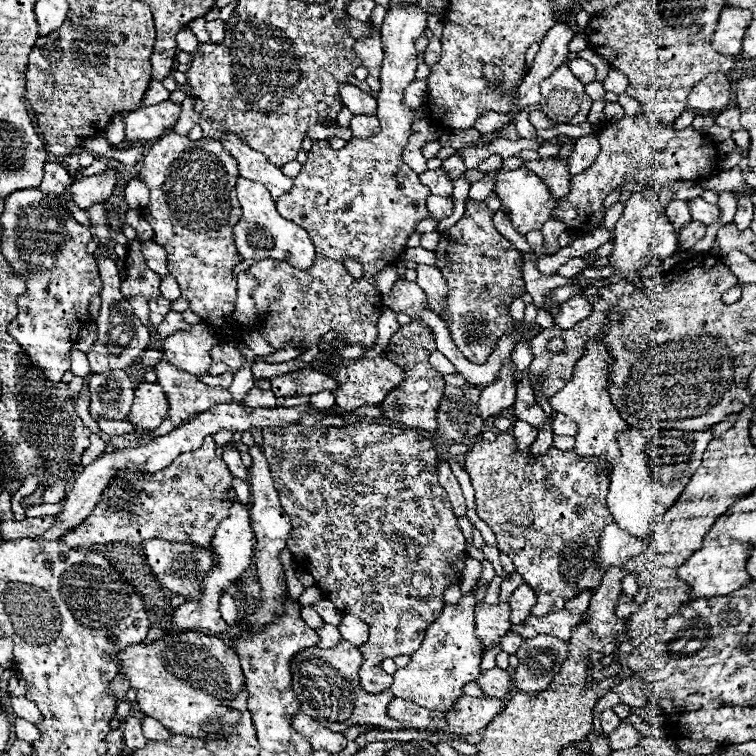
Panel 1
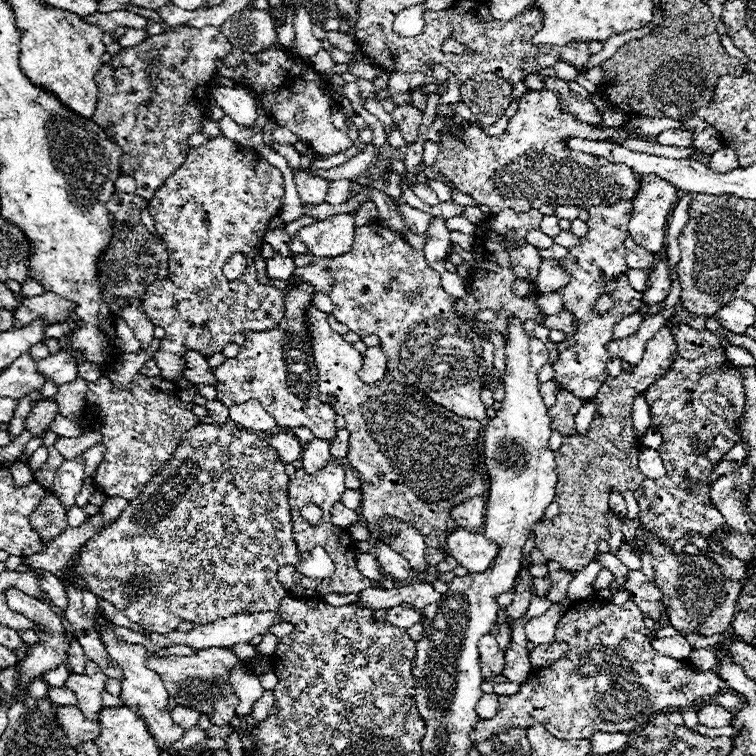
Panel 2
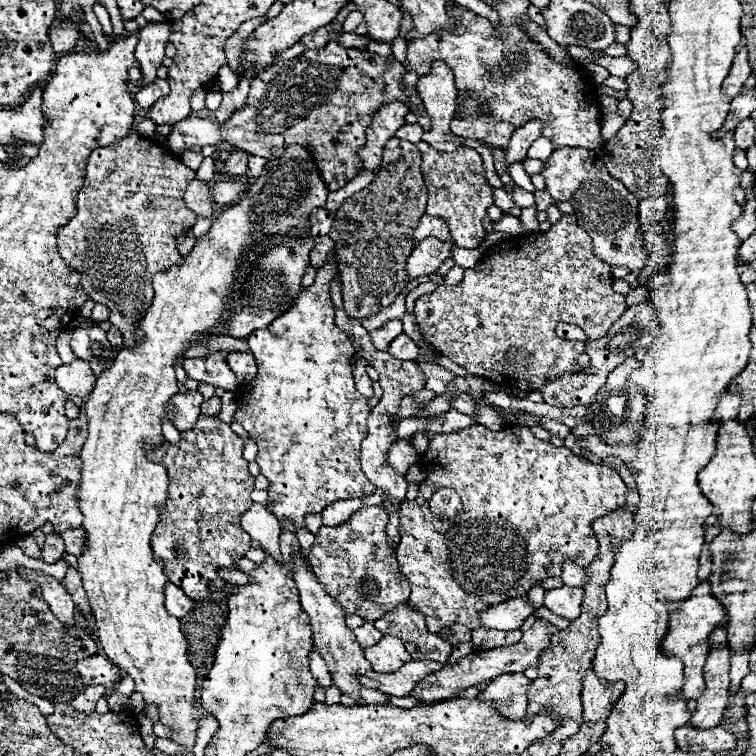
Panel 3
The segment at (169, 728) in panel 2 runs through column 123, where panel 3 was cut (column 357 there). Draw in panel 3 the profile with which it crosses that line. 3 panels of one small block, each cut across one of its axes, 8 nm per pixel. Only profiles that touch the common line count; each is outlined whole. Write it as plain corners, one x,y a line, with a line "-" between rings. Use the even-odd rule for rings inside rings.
294,554
294,580
298,584
300,590
300,602
302,602
302,610
308,614
310,618
310,626
312,626
312,638
314,644
318,644
318,650
322,652
322,658
328,664
328,670
334,678
334,684
340,688
342,694
348,694
352,698
356,698
358,704
364,704
364,700
360,698
360,684
356,680
356,674
366,674
370,672
370,662
364,658
362,654
362,646
356,642
356,636
352,634
352,630
346,626
346,618
344,618
344,608
340,606
338,600
334,600
332,596
328,596
322,588
322,584
318,582
316,574
312,572
308,558
304,554

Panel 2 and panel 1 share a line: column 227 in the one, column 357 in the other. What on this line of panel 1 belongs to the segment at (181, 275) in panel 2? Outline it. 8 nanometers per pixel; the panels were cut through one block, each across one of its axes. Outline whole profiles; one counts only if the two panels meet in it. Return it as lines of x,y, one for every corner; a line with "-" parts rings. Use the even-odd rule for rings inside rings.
398,6
388,8
386,18
382,24
382,48
384,48
384,62
380,70
380,82
382,90
378,94
378,110
376,118
380,120
380,132
372,138
352,138
342,150
332,150
328,140
314,140
312,150
308,152
306,162
302,164
302,172
294,178
294,188
286,192
282,198
278,198
276,208
278,212
302,226
316,248
316,260
314,266
308,270
298,270
290,266
288,262
264,258
258,260
254,266
246,270
248,276
252,276
258,284
252,292
252,300
256,304
256,316
258,316
258,334
264,336
272,348
284,348
288,342
294,342
296,346
310,348
314,344
320,344
322,336
328,332
336,332
336,338
346,342
348,346
358,344
362,348
370,348
374,340
378,338
376,322
382,314
382,294
376,288
376,274
382,272
386,266
394,264
394,260
400,260
406,252
406,240
412,232
416,232
416,224
430,216
426,210
426,198
430,196
430,190
418,182
418,174
414,174
404,162
402,162
402,150
410,138
412,122
418,120
416,110
406,106
404,92
406,86
414,80
416,72
416,48
414,40
422,36
426,30
426,12
416,6
-
354,258
364,266
362,278
352,278
346,268
344,260

